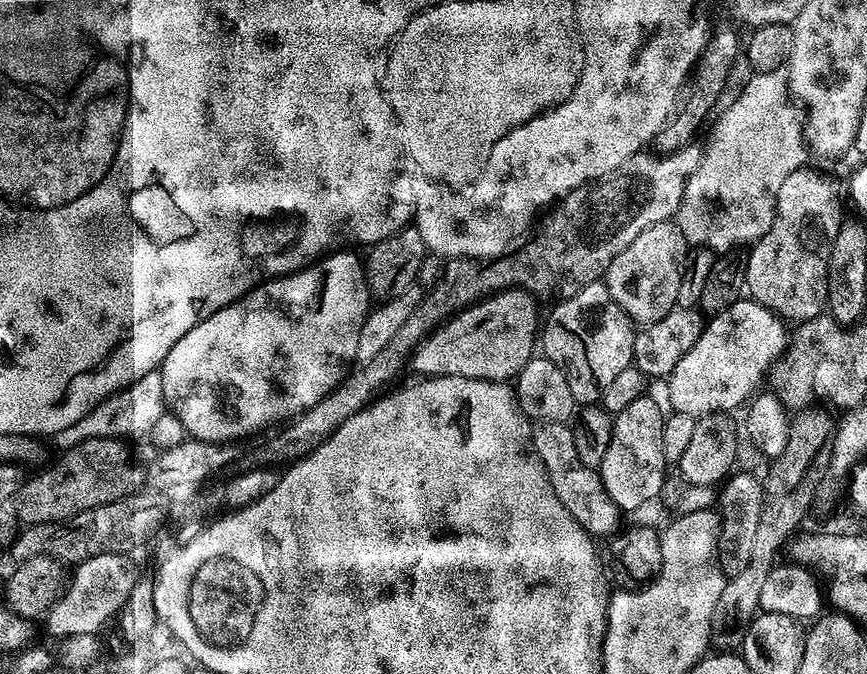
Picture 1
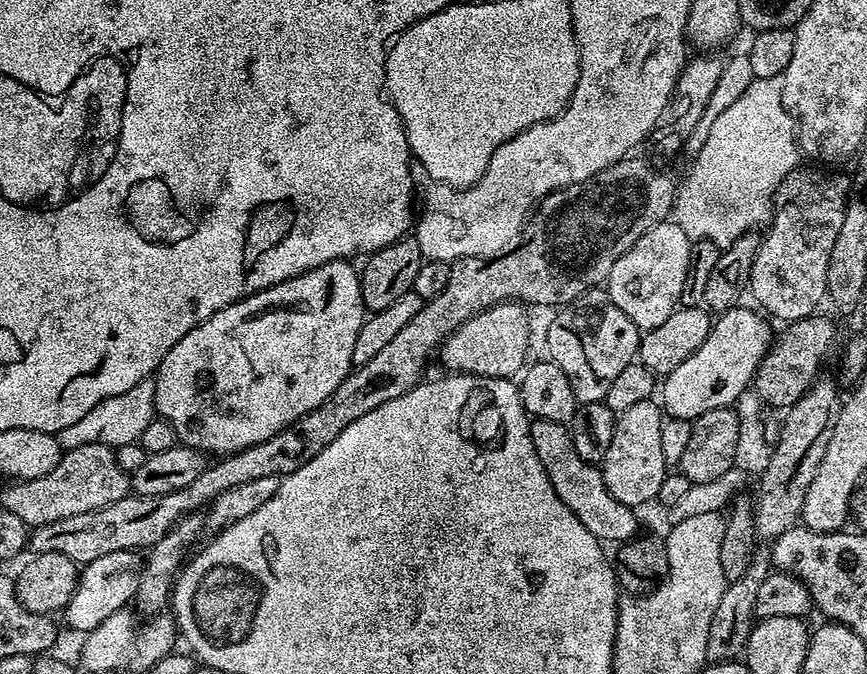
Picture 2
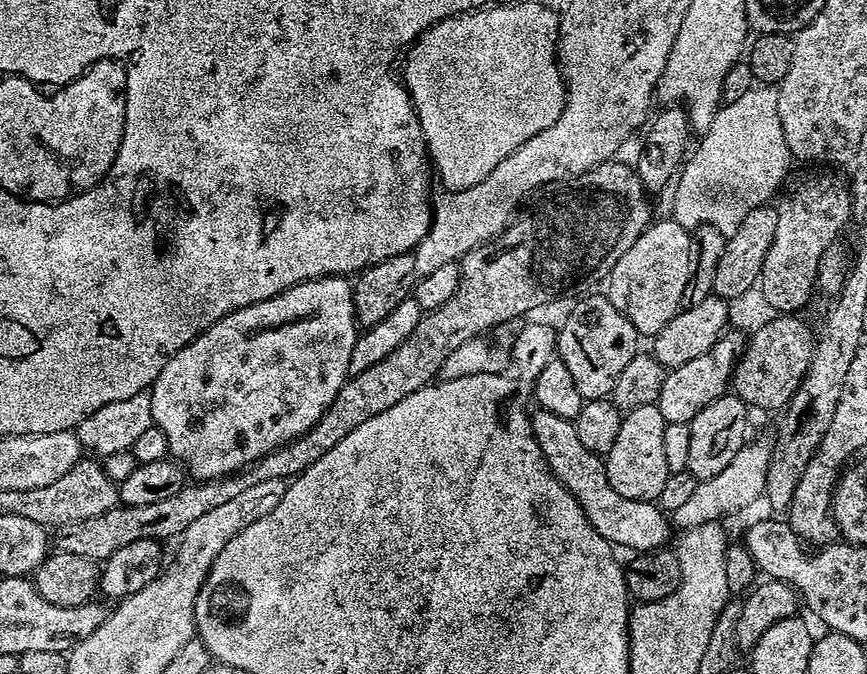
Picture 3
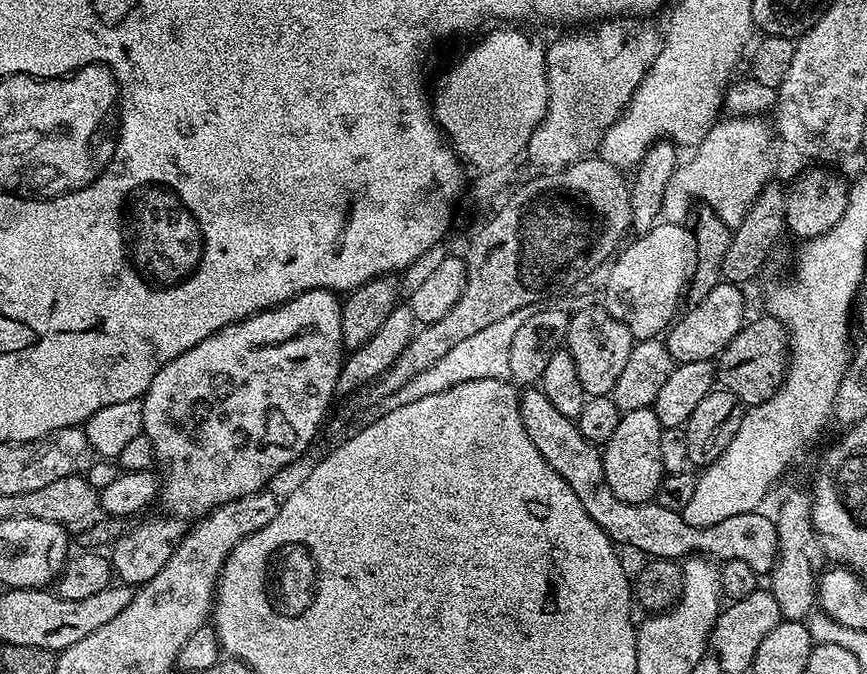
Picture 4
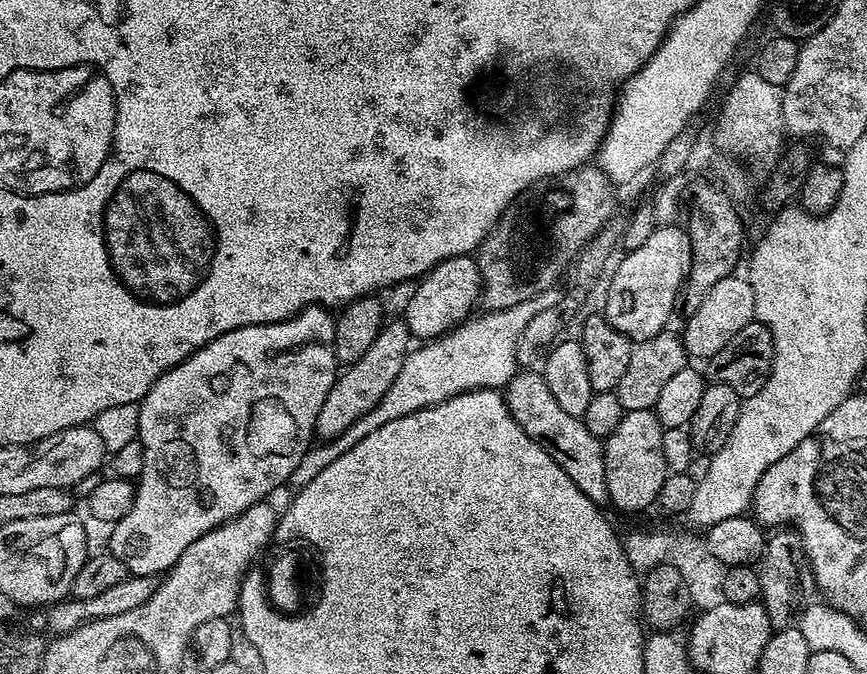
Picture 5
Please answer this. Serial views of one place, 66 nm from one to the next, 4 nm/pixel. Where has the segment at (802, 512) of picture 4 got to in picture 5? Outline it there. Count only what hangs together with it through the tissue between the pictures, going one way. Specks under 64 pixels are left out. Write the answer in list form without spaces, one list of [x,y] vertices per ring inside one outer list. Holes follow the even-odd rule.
[[[794,530],[773,531],[767,537],[762,559],[758,564],[758,571],[760,574],[760,600],[773,629],[793,627],[797,623],[800,611],[811,597],[808,595],[817,591],[816,580],[812,576],[812,567],[808,565],[808,558],[804,554],[800,535]]]

